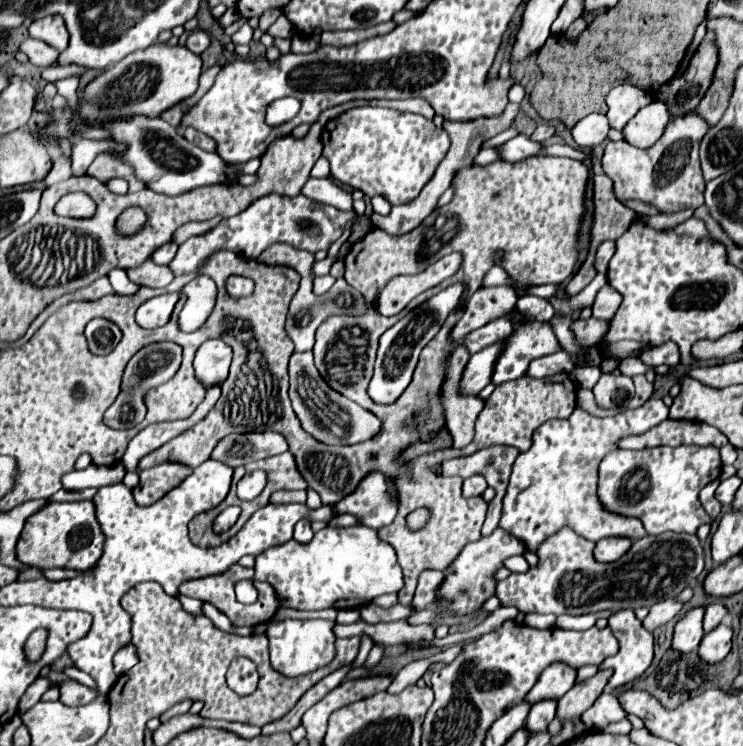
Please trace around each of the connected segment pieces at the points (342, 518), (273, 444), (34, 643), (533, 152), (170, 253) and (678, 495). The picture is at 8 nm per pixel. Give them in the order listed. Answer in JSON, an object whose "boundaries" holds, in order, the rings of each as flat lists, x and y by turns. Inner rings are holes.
{"boundaries":[[[337,514,329,520,329,526,357,526,361,522,357,522,357,516,353,514]],[[249,432,249,434,229,434,213,450,211,458,237,468,253,460,275,456,287,450,287,442,277,432]],[[44,629,34,631,25,643,24,650,28,660,35,662,39,660,44,652,47,634]],[[517,134,517,136,511,138,509,142,501,144,497,150,499,150,499,158,501,158,501,160,507,160,507,162,519,162,519,160,537,156,541,148,543,148,541,144,531,142,525,134]],[[167,242,165,246,161,246,155,254,153,254,153,262,155,264,163,264,163,266,167,266,171,260,173,260,173,256,175,256,175,252,177,252,177,244,175,242]],[[661,446,661,448,647,448,647,450,645,448,643,450,615,450,615,452,609,452,599,464,599,498,605,504,605,508,611,510,611,512,617,512,617,514,623,514,623,516,639,516,647,534,663,534,667,530,695,534,701,524,711,522,711,518,707,516,707,512,703,510,703,506,699,502,699,492,701,492,703,486,717,480,719,476,721,476,721,454,719,454,719,448,713,448,713,446,709,446,709,448,665,448,665,446]]]}

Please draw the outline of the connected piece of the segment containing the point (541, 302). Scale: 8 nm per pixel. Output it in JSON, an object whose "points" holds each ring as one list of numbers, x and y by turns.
{"points":[[519,296,517,310,529,320,551,320,555,316,551,304,545,298,537,298,537,296]]}

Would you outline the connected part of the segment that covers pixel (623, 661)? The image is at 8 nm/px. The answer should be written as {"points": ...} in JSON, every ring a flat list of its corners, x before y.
{"points":[[633,610,615,612,609,618,609,628,619,640,619,652,601,662,599,670,613,670,607,690,617,690,637,680,653,660,653,636,641,626]]}

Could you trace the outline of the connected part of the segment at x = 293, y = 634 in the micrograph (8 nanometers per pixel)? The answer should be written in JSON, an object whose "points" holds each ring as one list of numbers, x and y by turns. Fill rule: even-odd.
{"points":[[283,620,269,624,267,638,271,648,273,668,285,676,299,676,329,664,335,656,333,626,335,622,329,620]]}

